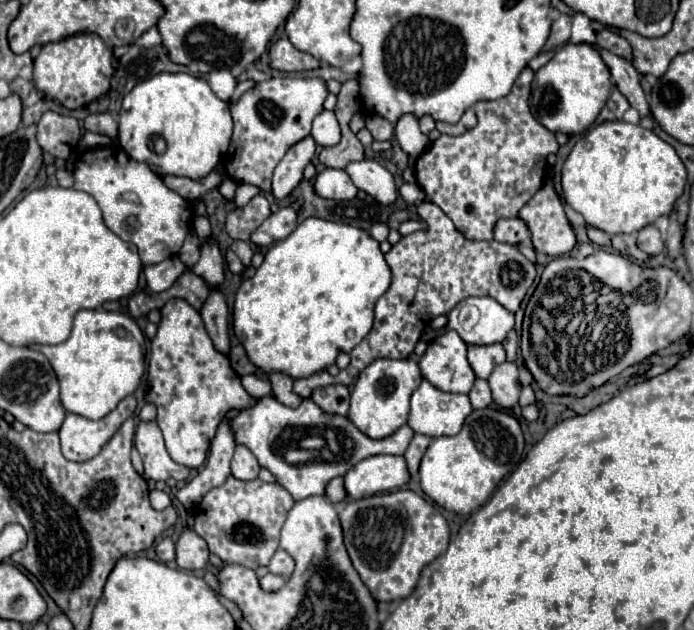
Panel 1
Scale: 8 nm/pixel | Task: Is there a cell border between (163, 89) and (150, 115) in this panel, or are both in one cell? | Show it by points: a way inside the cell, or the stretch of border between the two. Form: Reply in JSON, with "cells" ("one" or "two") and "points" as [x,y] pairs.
{"cells":"one","points":[[153,89],[152,113]]}

